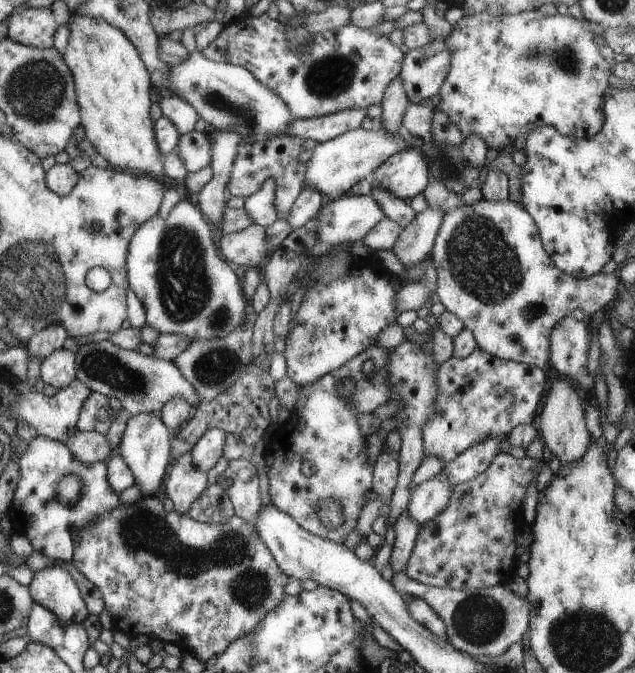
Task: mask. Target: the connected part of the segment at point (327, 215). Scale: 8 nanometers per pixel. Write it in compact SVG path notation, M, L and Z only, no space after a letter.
M370 195L344 196L336 202L324 201L318 214L318 243L336 246L363 240L386 214Z

